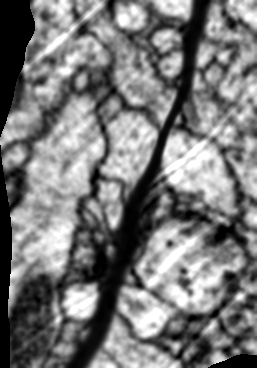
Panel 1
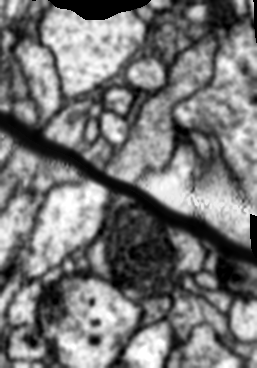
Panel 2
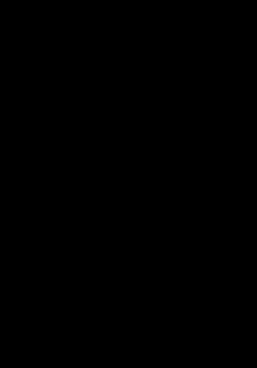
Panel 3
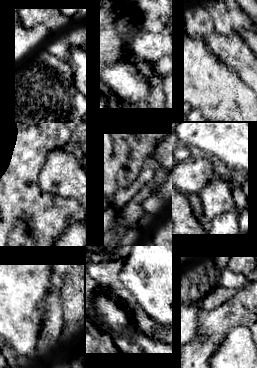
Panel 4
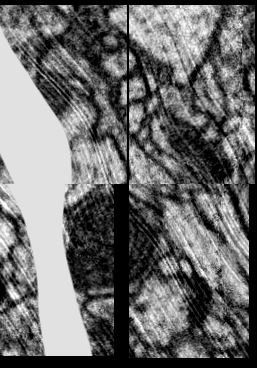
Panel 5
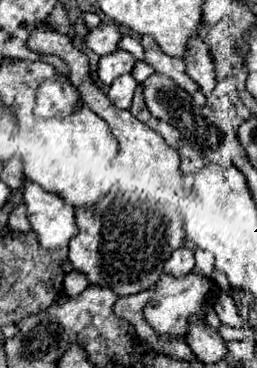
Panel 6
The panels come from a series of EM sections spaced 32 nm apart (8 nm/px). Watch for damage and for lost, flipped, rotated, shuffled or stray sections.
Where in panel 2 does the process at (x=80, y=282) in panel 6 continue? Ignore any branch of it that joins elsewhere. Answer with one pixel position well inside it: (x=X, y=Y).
(x=204, y=279)

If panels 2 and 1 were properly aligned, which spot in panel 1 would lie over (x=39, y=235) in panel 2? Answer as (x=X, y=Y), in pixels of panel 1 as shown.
(x=232, y=187)

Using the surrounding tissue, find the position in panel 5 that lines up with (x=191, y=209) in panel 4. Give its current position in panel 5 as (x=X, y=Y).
(x=112, y=96)

